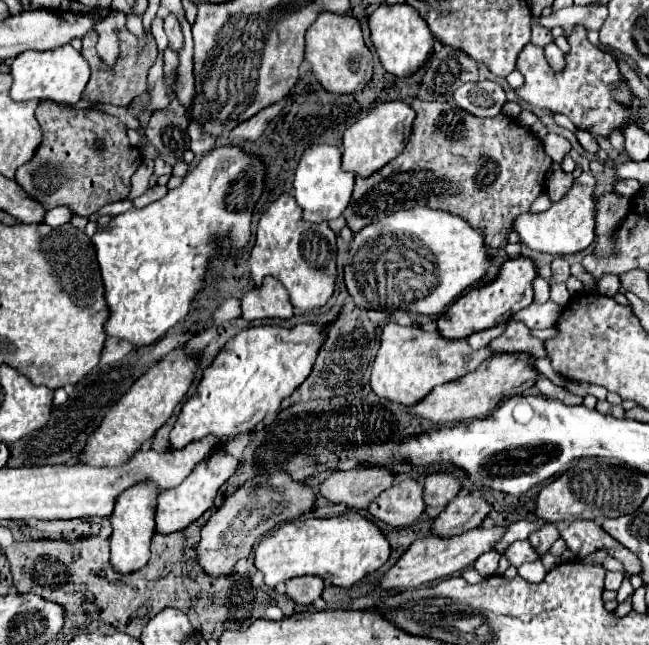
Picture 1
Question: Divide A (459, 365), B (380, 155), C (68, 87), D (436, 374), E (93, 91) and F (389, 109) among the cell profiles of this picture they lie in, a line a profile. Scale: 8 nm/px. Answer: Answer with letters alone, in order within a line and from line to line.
A D
B F
C
E

